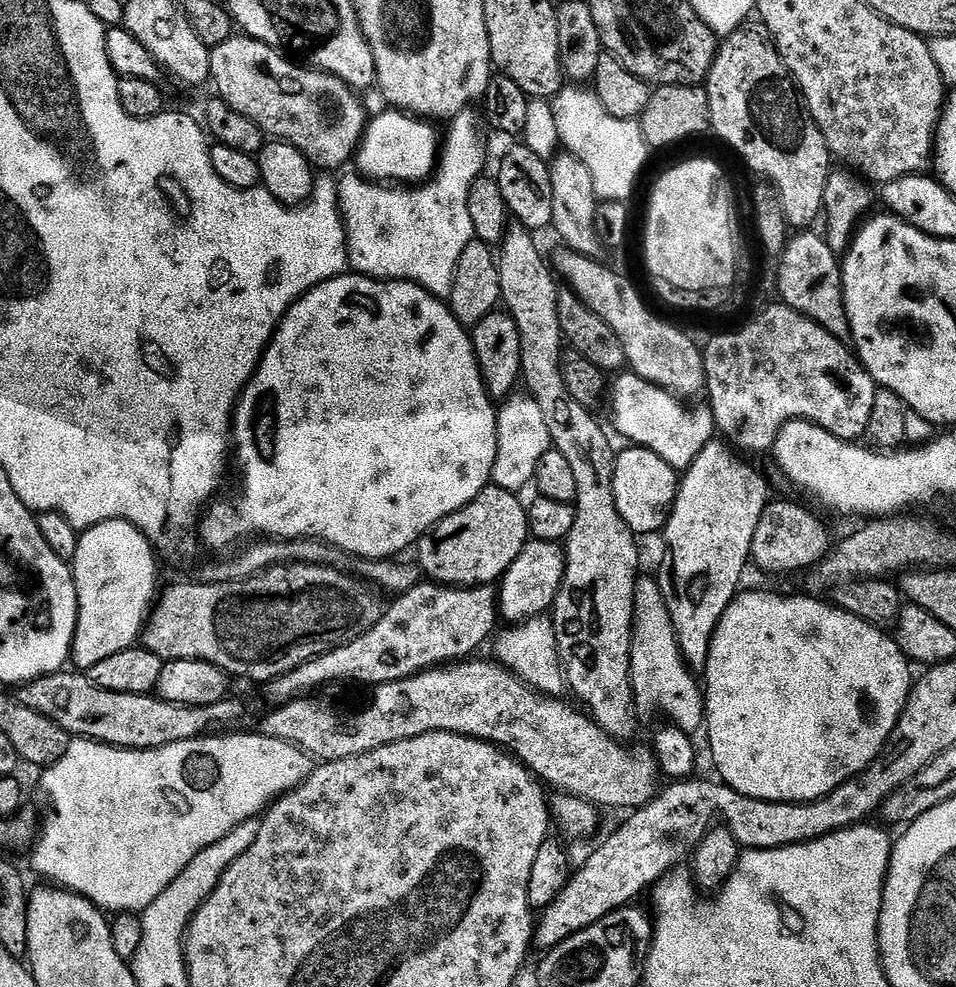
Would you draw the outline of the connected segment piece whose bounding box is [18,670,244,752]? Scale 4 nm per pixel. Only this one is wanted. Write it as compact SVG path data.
M61 670L43 676L37 680L32 680L29 684L23 685L19 689L18 699L22 706L30 706L30 710L38 710L38 714L46 714L46 718L50 718L54 722L58 722L58 726L62 726L62 730L66 730L69 737L83 738L85 740L97 740L99 744L108 744L112 748L129 748L132 752L145 752L151 748L161 748L162 746L170 746L174 742L186 742L187 740L199 740L207 737L211 728L220 728L216 730L232 730L236 723L244 716L244 704L240 700L232 700L233 698L226 698L222 702L214 702L210 706L182 706L178 702L166 702L155 694L118 694L114 690L102 690L102 686L94 686L94 682L90 682L90 678L83 671L80 670Z

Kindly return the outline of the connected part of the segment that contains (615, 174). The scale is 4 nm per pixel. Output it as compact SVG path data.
M566 86L551 101L561 145L590 169L599 201L629 201L650 149L639 121L614 118L598 102L595 91Z

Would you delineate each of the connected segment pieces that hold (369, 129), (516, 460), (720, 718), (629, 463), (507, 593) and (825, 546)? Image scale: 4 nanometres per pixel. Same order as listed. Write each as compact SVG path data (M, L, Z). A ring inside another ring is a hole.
M388 108L374 116L364 130L354 157L357 171L377 183L399 182L418 184L427 181L434 173L439 161L440 134L431 121L404 113L400 109Z
M513 394L499 405L496 413L496 433L498 434L498 454L494 458L494 470L492 471L491 483L497 488L507 492L523 493L523 488L533 483L538 470L538 458L546 454L552 447L550 430L546 430L546 418L542 418L542 410L538 402L529 394Z
M744 590L722 614L714 630L714 638L710 642L710 654L702 673L708 748L712 751L713 762L716 763L715 775L723 783L731 786L735 792L740 792L751 800L807 804L809 800L821 800L823 796L830 796L834 789L876 761L876 757L883 752L884 745L888 743L890 734L895 732L896 723L900 721L908 696L912 693L914 675L912 676L911 670L913 669L895 639L885 629L875 628L870 622L850 614L845 608L836 607L835 603L827 603L823 604L812 596L779 596L776 592Z
M637 446L626 448L628 449L621 456L619 453L614 460L614 502L628 529L636 533L637 537L644 538L651 532L659 533L668 523L668 516L676 501L678 472L649 449Z
M529 539L528 545L514 558L510 570L498 584L498 612L508 622L520 622L533 616L544 616L556 600L564 577L564 549L560 544Z
M769 501L758 520L751 542L751 561L764 572L780 574L817 567L831 551L827 528L810 512L794 502Z

